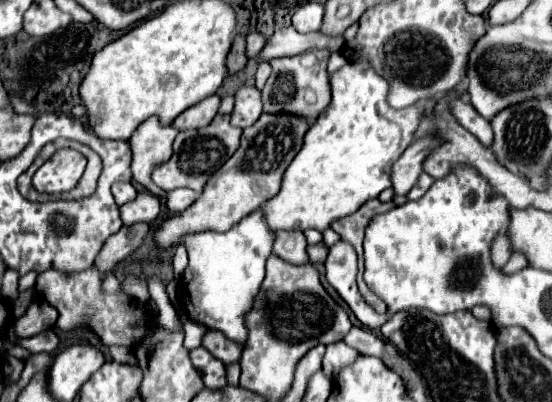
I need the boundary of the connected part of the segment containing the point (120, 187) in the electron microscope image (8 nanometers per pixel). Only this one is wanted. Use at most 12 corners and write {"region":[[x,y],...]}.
{"region":[[116,182],[112,194],[118,206],[136,198],[130,182]]}

